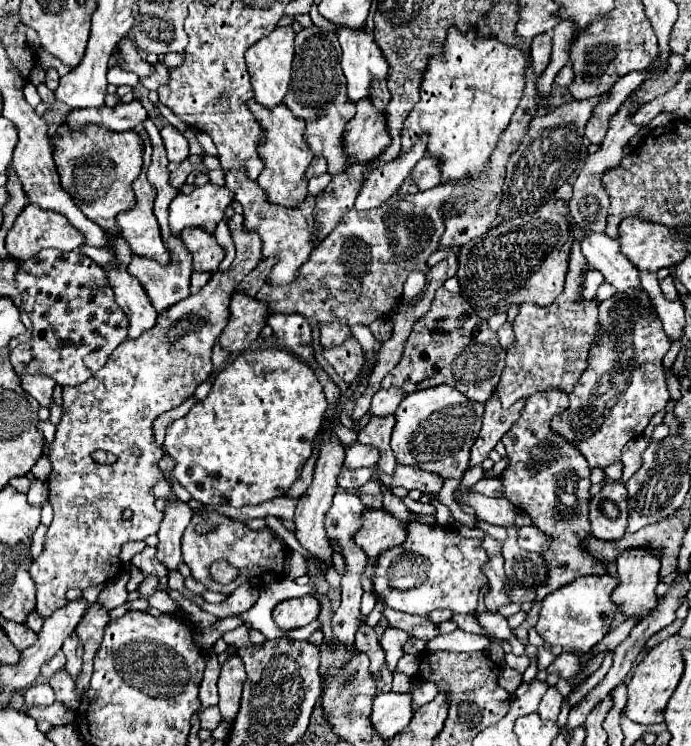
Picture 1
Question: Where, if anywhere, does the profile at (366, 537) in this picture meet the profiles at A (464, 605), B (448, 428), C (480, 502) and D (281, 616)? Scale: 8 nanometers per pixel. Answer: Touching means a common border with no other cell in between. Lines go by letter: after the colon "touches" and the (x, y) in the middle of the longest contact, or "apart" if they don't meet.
A: touches (395, 546)
B: apart
C: apart
D: apart

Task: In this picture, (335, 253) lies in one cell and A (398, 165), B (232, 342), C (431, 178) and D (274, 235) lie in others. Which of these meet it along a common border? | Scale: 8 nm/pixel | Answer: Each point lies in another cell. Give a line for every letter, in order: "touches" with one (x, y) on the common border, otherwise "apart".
A: touches (377, 206)
B: touches (262, 303)
C: touches (429, 188)
D: touches (294, 275)

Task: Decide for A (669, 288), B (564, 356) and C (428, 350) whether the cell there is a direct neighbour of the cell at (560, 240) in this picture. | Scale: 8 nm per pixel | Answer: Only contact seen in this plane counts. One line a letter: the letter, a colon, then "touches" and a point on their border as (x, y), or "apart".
A: apart
B: touches (561, 290)
C: touches (472, 308)

